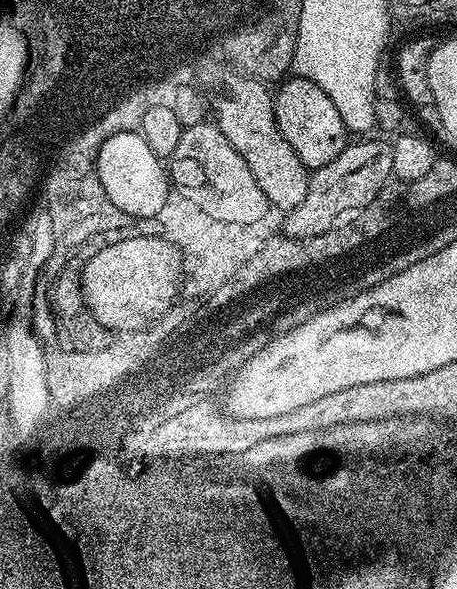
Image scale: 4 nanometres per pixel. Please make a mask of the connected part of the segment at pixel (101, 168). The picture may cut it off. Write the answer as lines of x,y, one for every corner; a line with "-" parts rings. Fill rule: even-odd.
131,129
122,131
118,135
110,135
110,139
102,143
96,156
96,174
102,187
106,187
106,195
110,195
110,203
114,203
114,207
118,207
118,211
122,211
129,219
135,217
156,219
170,192
170,174
165,162
158,155
154,155
154,151
150,151
150,143
146,143
142,134

